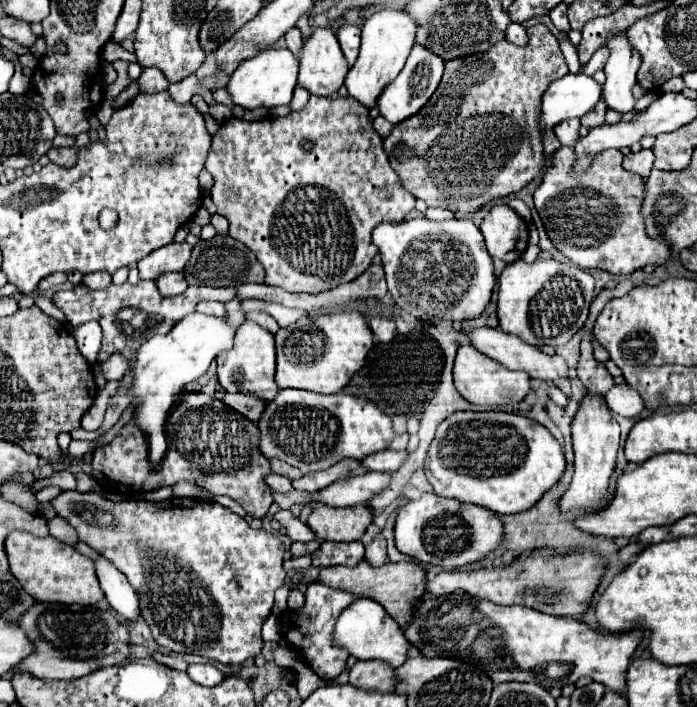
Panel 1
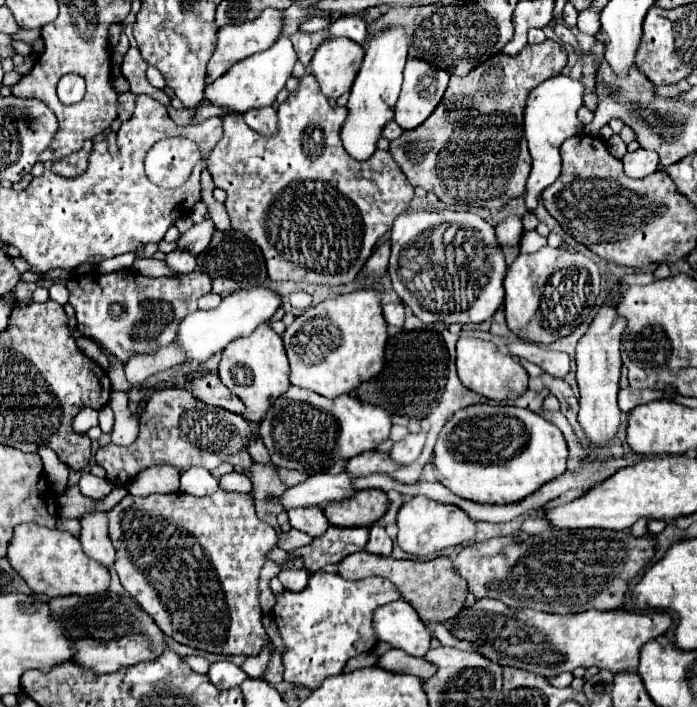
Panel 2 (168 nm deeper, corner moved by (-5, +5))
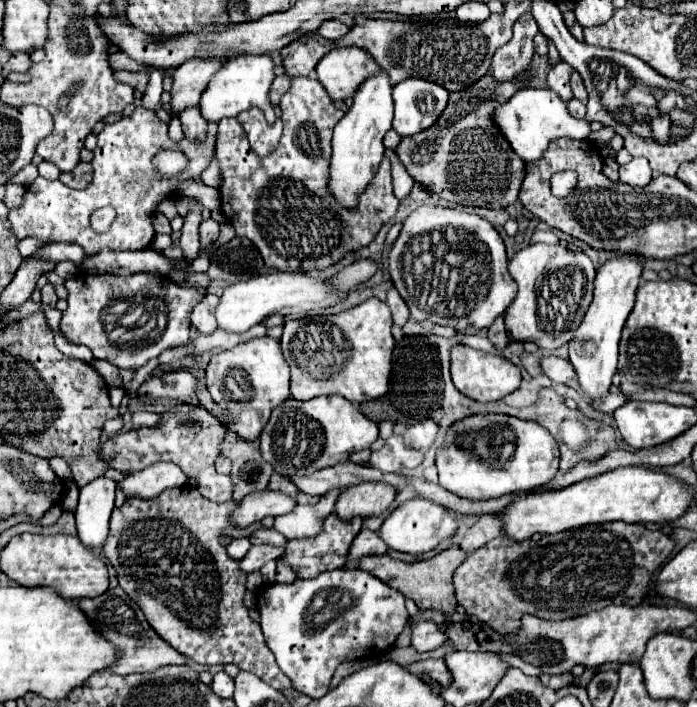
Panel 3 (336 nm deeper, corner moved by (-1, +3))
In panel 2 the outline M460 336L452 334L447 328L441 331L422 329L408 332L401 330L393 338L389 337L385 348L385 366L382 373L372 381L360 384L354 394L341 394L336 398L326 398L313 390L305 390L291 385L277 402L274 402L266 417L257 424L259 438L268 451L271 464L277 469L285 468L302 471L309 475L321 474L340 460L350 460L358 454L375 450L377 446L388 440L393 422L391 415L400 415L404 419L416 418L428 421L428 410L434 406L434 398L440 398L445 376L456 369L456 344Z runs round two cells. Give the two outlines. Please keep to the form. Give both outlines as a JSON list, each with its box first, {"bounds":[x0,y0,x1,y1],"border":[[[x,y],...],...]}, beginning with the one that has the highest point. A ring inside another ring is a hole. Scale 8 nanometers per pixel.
[{"bounds":[354,328,459,420],"border":[[[447,328],[439,332],[434,329],[414,332],[401,330],[387,341],[382,373],[372,381],[360,384],[354,391],[355,397],[362,403],[381,406],[390,415],[400,415],[404,419],[430,420],[428,410],[434,406],[434,398],[440,398],[446,374],[456,369],[455,347],[459,337]]]},{"bounds":[257,385,393,475],"border":[[[291,385],[288,391],[267,410],[266,417],[257,426],[258,436],[268,451],[271,464],[277,469],[285,468],[314,475],[326,472],[340,460],[348,461],[358,454],[375,450],[380,443],[389,439],[393,422],[391,422],[391,415],[384,408],[362,403],[354,394],[341,394],[330,399],[313,390]]]}]

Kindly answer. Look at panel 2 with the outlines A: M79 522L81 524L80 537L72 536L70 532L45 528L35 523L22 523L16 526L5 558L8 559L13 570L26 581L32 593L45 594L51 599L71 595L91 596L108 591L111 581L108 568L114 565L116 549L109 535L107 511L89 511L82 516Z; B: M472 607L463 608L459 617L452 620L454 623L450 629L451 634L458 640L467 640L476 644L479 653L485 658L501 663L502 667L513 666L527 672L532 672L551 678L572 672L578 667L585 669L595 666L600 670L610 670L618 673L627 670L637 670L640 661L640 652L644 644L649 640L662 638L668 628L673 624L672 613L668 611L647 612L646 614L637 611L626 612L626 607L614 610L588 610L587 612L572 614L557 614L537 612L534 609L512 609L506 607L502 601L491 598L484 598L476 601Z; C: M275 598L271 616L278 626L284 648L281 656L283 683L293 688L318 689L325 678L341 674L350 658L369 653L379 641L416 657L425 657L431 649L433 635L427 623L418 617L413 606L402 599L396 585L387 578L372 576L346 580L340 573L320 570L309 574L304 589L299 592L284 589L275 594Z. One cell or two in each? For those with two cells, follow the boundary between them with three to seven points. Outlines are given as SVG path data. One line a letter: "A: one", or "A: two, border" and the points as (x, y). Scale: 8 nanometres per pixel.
A: two, border (79, 537), (85, 555), (98, 561), (107, 569)
B: one
C: two, border (401, 599), (396, 599), (380, 606), (372, 614), (373, 629), (379, 640)

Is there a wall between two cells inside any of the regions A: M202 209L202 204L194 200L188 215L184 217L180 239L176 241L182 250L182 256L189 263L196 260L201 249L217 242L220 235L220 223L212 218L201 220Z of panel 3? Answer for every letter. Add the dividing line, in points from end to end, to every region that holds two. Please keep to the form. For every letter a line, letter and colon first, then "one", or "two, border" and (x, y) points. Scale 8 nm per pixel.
A: two, border (201, 220), (198, 224), (198, 243), (201, 248)

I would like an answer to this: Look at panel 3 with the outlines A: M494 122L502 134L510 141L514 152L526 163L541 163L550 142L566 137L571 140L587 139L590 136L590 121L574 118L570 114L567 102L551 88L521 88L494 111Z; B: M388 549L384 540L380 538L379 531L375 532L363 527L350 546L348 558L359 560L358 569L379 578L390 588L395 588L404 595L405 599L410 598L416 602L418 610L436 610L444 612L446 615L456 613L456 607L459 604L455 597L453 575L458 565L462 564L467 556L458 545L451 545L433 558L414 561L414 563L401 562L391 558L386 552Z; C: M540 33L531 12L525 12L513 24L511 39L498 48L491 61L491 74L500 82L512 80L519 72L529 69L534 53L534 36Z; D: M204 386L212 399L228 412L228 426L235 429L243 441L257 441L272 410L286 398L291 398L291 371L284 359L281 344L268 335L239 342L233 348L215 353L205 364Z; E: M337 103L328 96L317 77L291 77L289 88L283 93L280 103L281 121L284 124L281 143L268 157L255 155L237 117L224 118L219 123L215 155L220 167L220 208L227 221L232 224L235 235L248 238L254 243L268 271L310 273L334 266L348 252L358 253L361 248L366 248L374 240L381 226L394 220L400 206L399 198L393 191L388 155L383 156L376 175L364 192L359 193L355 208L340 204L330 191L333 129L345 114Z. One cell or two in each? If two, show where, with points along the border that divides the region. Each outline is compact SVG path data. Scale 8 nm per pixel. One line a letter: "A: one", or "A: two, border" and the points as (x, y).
A: one
B: two, border (386, 553), (364, 555), (358, 559)
C: one
D: one
E: one

